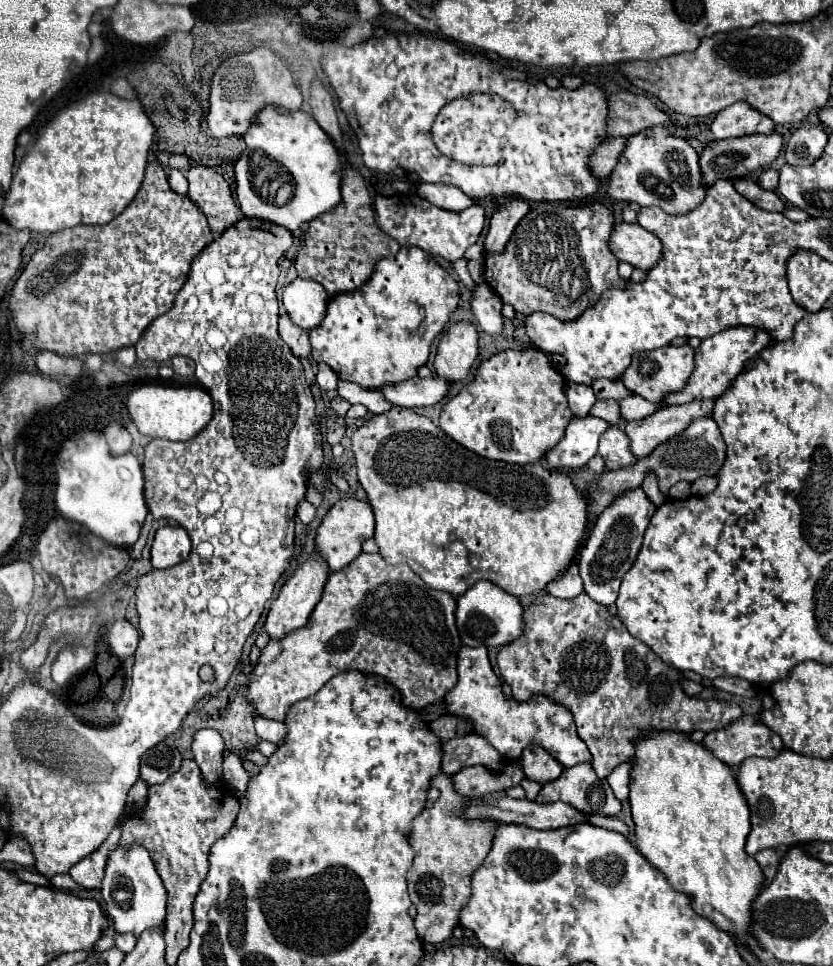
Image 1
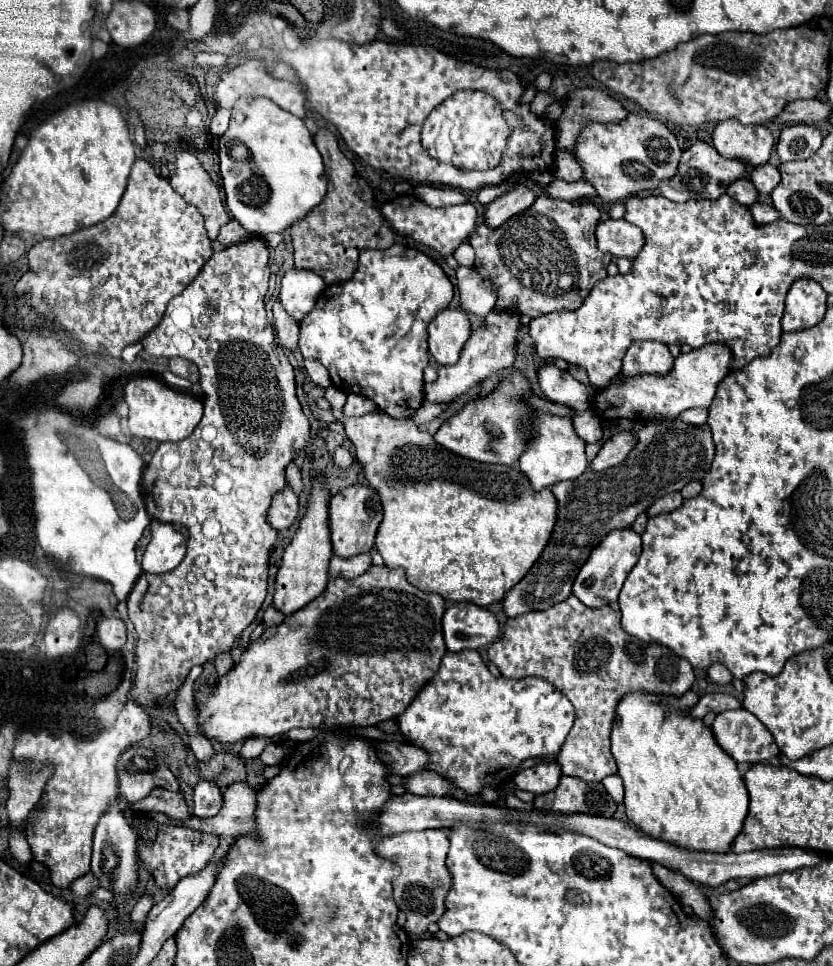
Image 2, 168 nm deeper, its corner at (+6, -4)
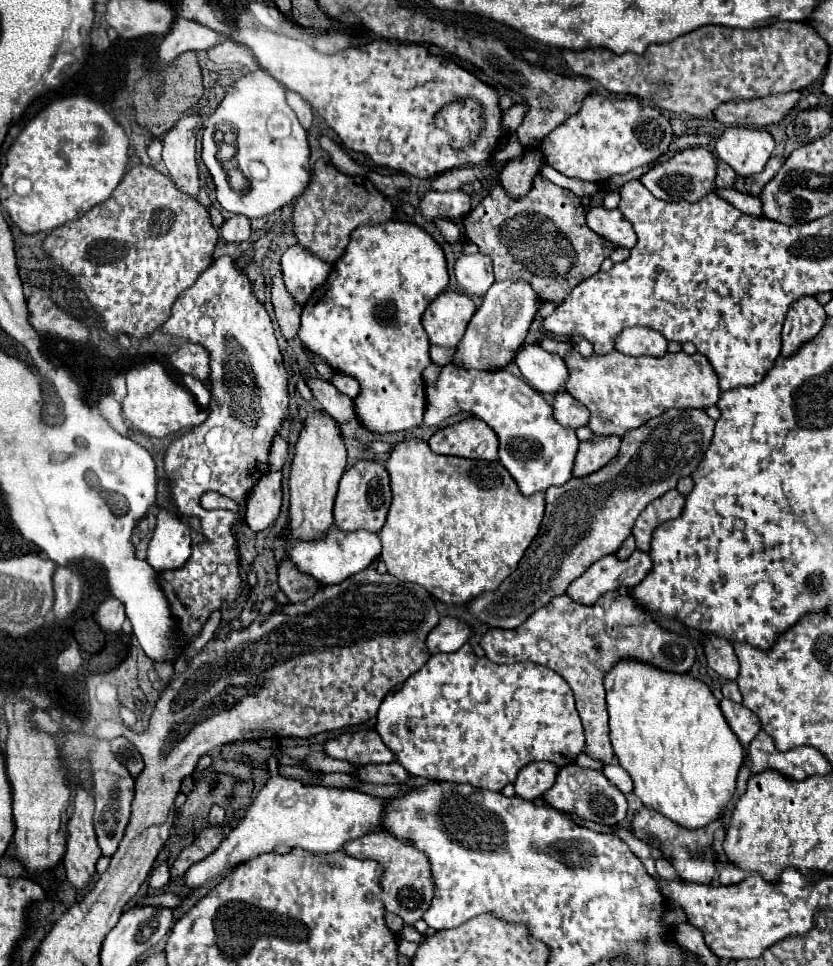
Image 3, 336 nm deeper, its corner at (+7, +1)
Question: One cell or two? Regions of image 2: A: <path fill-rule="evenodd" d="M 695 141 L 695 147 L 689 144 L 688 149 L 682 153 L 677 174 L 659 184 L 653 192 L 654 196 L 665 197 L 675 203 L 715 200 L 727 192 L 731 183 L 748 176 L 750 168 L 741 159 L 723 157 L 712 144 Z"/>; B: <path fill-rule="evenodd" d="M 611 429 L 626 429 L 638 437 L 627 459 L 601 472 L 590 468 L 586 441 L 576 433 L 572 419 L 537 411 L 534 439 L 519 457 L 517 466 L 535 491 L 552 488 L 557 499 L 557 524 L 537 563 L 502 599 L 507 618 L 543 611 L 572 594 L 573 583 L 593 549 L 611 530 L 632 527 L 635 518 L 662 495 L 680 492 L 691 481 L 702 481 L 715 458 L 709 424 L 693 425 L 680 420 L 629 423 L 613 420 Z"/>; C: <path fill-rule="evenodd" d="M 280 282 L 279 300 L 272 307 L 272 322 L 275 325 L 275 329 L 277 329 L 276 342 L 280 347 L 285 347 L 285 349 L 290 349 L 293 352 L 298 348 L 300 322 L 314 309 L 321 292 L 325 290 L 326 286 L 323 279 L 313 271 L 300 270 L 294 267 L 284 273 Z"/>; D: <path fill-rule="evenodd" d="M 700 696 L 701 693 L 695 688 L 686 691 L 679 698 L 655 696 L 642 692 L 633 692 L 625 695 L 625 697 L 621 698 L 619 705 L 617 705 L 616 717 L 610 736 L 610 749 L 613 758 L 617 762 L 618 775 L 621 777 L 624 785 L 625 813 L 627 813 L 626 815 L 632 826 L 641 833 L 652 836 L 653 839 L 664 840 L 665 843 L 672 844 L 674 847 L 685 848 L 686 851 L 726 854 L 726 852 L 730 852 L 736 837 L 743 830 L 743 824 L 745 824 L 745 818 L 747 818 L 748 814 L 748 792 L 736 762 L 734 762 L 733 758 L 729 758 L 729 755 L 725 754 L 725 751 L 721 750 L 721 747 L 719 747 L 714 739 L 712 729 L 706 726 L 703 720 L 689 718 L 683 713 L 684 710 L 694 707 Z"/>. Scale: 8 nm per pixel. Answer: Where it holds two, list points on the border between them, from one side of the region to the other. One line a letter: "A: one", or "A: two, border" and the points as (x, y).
A: one
B: two, border (588, 466), (575, 478), (557, 482), (551, 487)
C: two, border (279, 300), (284, 310), (299, 322)
D: one

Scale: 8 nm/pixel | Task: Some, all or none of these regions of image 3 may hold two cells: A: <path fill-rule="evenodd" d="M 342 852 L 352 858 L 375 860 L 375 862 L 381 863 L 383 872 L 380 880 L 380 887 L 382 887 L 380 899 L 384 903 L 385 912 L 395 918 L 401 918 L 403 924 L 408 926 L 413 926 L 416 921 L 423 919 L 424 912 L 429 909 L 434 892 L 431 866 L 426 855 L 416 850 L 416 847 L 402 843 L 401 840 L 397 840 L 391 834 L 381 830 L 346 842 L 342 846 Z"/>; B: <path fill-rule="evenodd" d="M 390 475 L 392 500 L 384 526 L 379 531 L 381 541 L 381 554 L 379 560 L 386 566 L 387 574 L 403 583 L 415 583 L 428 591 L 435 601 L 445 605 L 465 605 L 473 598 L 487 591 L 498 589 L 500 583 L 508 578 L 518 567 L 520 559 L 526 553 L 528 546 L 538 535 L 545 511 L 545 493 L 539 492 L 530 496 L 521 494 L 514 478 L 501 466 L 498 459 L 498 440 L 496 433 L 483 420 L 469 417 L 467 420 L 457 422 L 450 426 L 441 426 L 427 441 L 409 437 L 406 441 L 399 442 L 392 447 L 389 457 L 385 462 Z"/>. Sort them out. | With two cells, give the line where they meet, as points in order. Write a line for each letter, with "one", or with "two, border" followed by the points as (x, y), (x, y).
A: one
B: two, border (427, 441), (427, 445), (436, 453), (471, 459), (497, 459)

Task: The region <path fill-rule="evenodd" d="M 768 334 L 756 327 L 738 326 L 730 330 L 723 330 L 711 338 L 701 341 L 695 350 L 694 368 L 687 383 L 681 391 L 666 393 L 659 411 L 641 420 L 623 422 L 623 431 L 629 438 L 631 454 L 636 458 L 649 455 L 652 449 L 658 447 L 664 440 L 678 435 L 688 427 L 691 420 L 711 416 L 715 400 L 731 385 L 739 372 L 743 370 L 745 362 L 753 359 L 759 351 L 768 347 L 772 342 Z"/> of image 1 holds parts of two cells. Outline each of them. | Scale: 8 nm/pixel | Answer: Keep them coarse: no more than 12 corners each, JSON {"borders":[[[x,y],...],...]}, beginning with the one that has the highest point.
{"borders":[[[749,326],[703,339],[681,391],[661,405],[717,400],[772,338]],[[714,399],[660,406],[623,422],[631,454],[649,455],[691,420],[711,416]]]}

